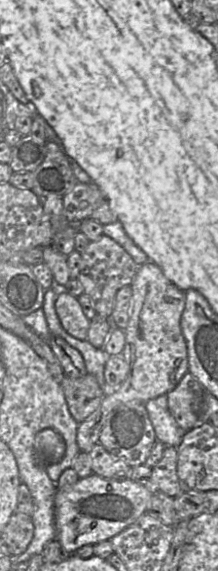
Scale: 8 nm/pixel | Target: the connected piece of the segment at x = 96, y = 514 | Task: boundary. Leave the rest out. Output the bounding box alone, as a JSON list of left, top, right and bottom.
[56,473,152,552]

